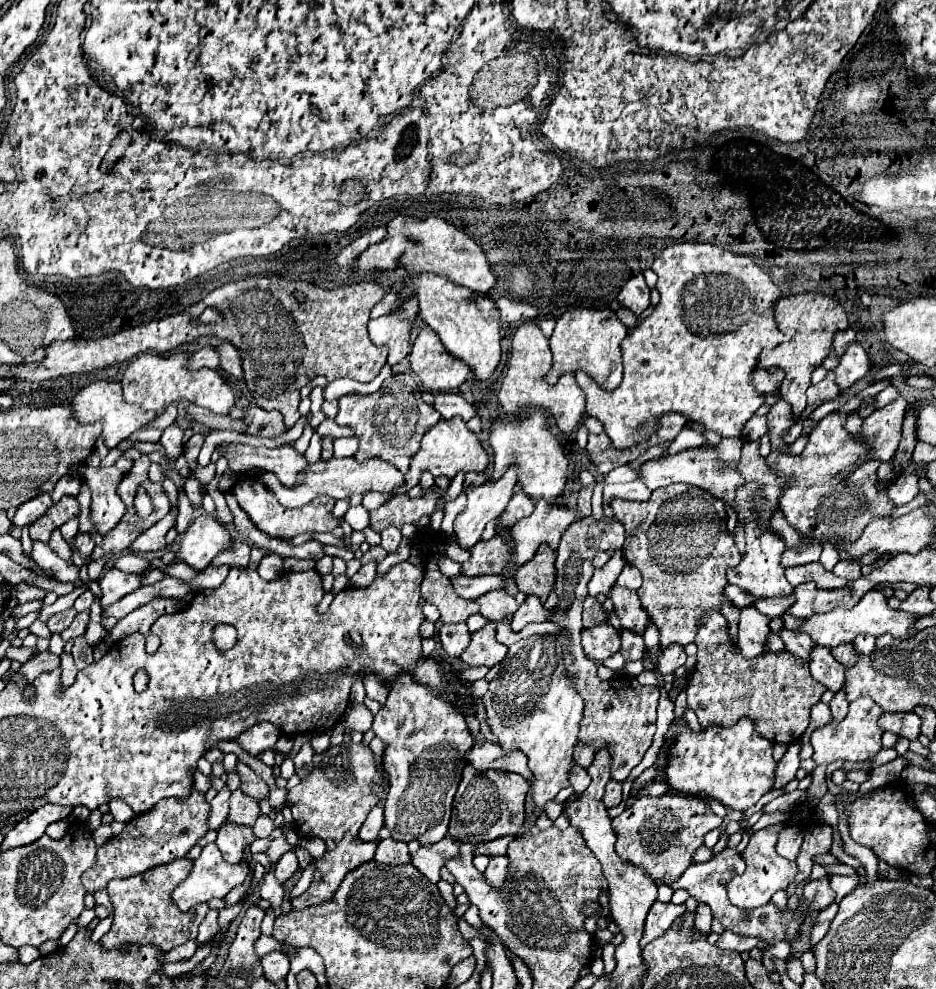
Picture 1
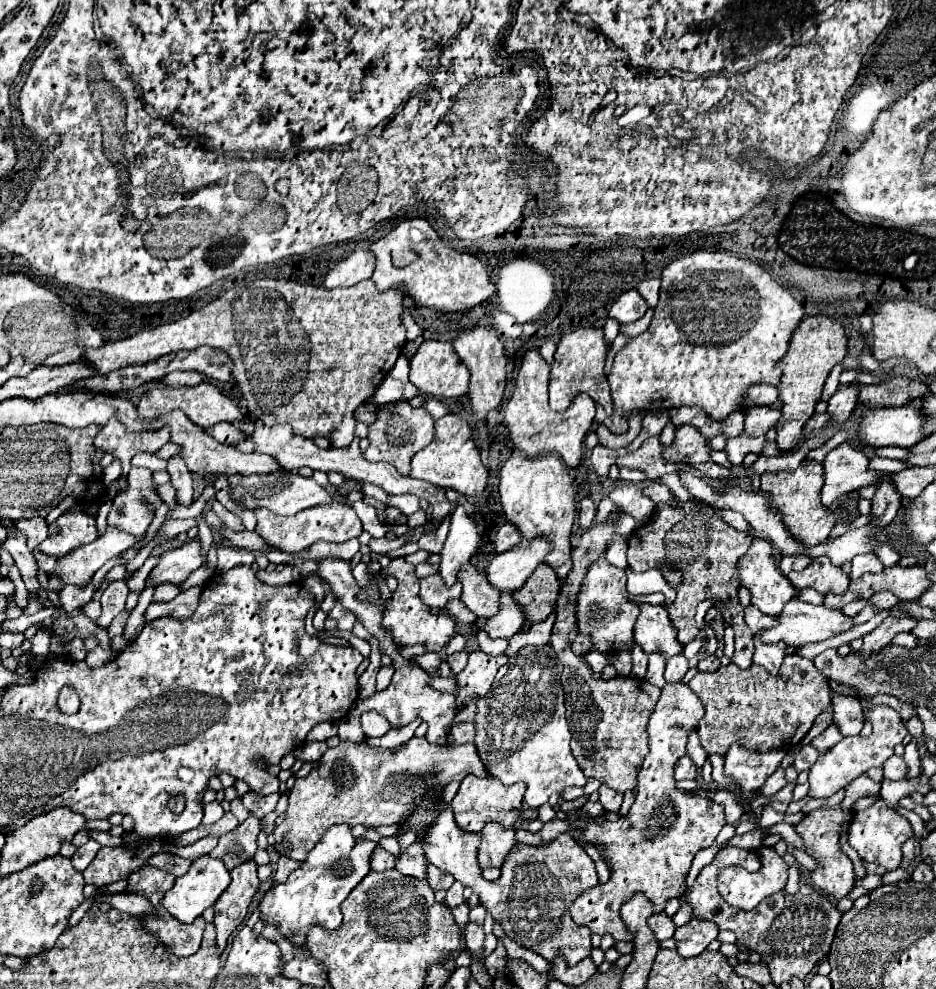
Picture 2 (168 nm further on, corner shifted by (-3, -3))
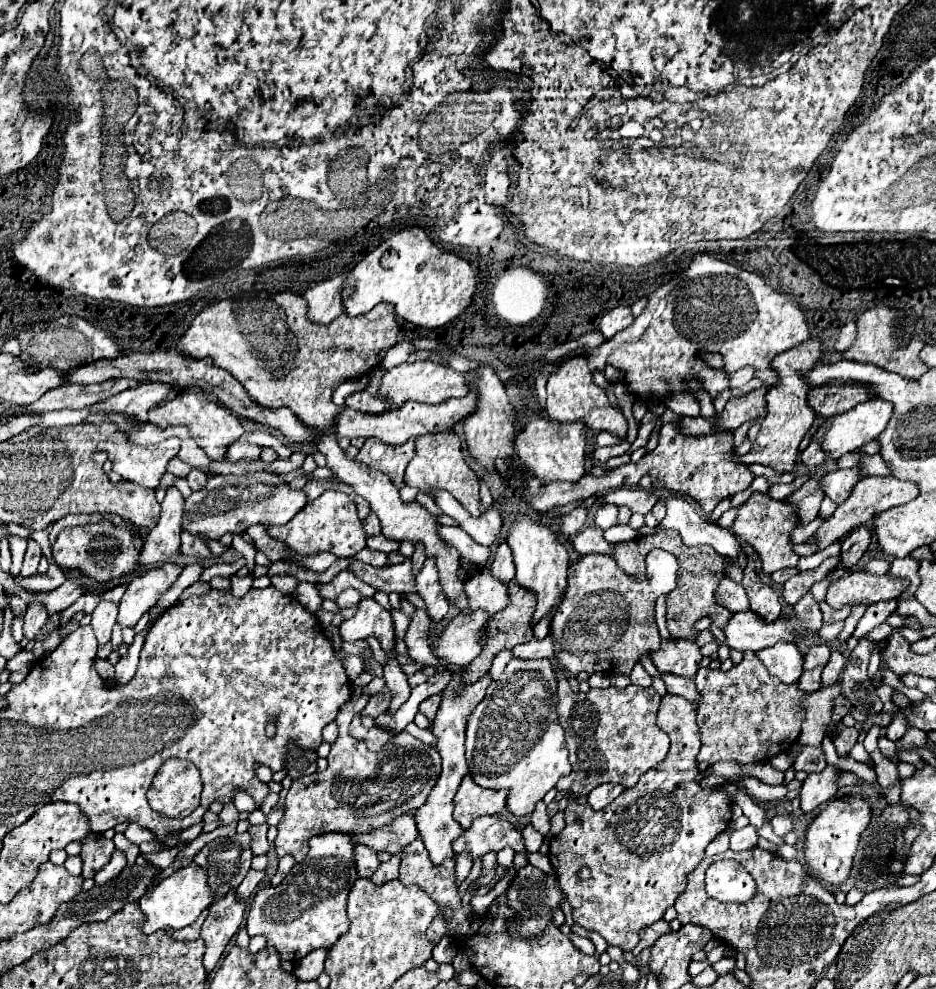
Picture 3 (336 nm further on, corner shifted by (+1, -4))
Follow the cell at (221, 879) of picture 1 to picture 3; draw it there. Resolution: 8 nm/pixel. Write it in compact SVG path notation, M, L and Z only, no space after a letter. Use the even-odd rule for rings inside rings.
M190 863L188 867L170 875L168 879L162 879L150 893L140 897L138 907L146 915L142 933L150 935L156 931L166 931L166 929L184 929L186 925L198 919L198 915L210 905L210 901L212 901L212 891L206 885L204 873L200 871L200 867Z

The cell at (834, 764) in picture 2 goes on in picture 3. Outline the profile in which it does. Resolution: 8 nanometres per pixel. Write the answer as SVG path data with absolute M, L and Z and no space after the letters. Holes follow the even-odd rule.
M826 767L822 773L810 773L800 789L800 807L804 813L812 813L816 807L826 803L830 797L836 795L838 771L834 767Z

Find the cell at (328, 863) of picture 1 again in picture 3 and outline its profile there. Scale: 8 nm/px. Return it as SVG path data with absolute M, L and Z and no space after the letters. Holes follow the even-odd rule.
M316 835L310 839L310 851L302 863L296 863L292 871L284 877L284 883L278 887L262 887L248 911L246 919L246 929L248 935L264 935L266 937L266 947L274 947L280 953L282 961L292 961L298 963L304 959L308 953L320 949L320 947L332 947L340 935L344 935L350 929L350 919L346 915L346 899L352 889L352 883L358 879L356 875L356 863L352 863L352 851L354 845L350 843L354 835Z

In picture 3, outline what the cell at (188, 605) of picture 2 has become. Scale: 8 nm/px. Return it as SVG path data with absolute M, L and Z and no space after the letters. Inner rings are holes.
M196 581L194 585L190 585L190 587L182 593L180 601L182 601L182 599L186 599L186 597L190 597L190 595L206 595L210 589L212 589L212 587L210 587L208 583L204 583L204 581L202 581L202 583L200 583L200 581Z

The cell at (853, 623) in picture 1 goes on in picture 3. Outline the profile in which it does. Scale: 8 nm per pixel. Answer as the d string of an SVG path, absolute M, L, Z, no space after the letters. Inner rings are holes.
M752 611L732 613L728 625L724 627L726 645L736 651L760 651L772 647L778 641L794 641L798 635L792 631L788 619L778 619L774 623L764 623Z

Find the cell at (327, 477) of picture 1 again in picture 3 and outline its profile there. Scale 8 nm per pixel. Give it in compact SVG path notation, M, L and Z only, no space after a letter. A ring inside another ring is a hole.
M252 473L252 475L242 475L242 477L216 475L216 477L208 477L208 483L200 491L194 491L190 497L184 499L184 515L182 515L180 527L184 533L202 535L210 541L220 541L224 533L244 533L248 527L256 523L286 525L304 507L304 503L306 503L306 497L302 491L292 491L274 475L266 475L266 473Z

